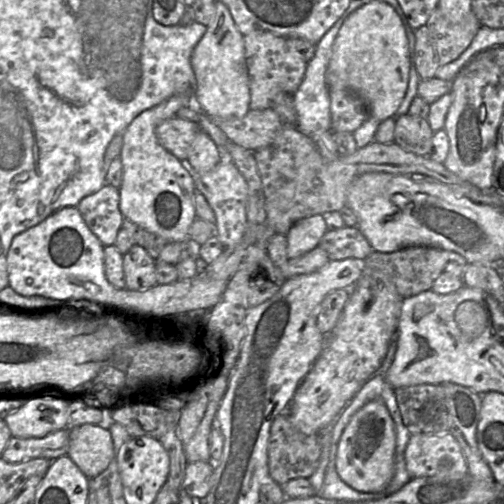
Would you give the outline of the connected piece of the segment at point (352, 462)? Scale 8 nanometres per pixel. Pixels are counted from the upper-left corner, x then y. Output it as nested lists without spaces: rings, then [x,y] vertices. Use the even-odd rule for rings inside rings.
[[[376,398],[360,408],[343,430],[336,452],[337,474],[355,491],[381,493],[394,475],[395,450],[394,421],[382,399]]]

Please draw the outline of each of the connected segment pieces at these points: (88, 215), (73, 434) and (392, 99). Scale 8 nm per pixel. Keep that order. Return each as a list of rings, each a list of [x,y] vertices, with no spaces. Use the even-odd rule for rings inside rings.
[[[105,184],[97,192],[84,197],[77,205],[85,223],[103,246],[115,243],[122,225],[124,217],[119,209],[119,201],[119,189]]]
[[[83,424],[70,428],[67,456],[89,479],[101,474],[115,458],[107,424]]]
[[[373,1],[350,14],[339,29],[326,69],[326,83],[343,83],[365,101],[371,117],[382,122],[400,107],[410,66],[408,39],[400,17],[388,3]]]

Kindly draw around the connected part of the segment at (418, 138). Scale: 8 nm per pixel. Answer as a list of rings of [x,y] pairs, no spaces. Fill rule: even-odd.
[[[407,113],[396,119],[394,143],[407,152],[428,157],[433,133],[427,119]]]

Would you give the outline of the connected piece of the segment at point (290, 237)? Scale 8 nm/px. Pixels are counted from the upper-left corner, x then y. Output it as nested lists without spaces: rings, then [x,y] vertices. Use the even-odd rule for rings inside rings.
[[[322,215],[298,220],[286,234],[288,259],[299,257],[317,247],[327,230]]]

